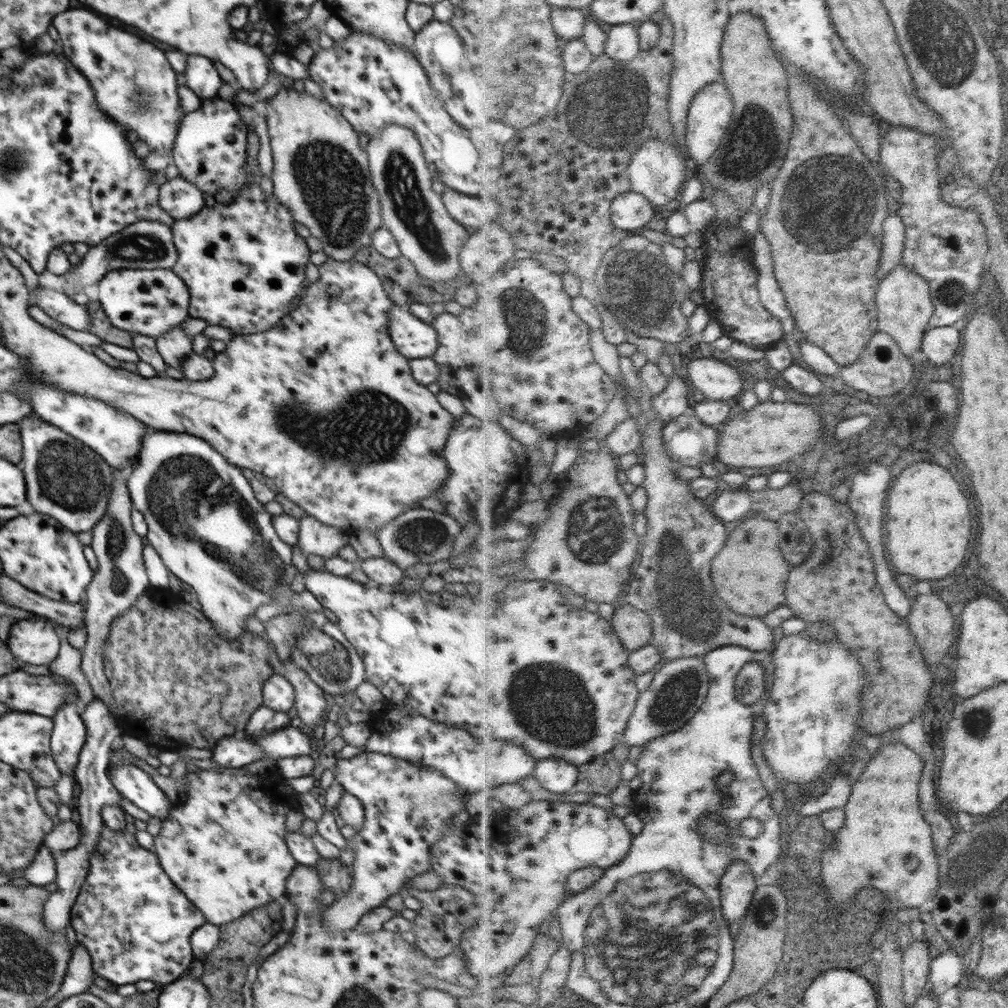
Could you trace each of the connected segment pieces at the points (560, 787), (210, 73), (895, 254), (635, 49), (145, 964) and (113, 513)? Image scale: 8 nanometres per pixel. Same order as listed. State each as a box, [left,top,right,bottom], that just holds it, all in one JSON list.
[[535,758,581,794],[186,55,223,99],[880,211,907,281],[607,23,643,63],[69,825,206,986],[80,467,151,708]]

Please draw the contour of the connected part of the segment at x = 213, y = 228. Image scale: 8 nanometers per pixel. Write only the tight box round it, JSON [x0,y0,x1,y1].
[171,180,311,336]

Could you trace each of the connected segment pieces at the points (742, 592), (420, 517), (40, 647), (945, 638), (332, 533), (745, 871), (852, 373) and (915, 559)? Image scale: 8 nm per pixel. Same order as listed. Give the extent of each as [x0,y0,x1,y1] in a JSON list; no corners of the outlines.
[[714,516,792,616],[378,508,462,570],[7,618,60,665],[907,594,957,665],[296,515,349,559],[722,861,758,924],[842,331,914,396],[890,462,972,578]]

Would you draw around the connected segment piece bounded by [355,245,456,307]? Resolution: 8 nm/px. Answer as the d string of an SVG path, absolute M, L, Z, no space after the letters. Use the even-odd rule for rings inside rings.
M371 245L360 248L359 252L355 255L355 261L368 266L368 268L383 280L386 288L385 292L388 294L389 299L398 306L408 306L410 304L432 305L445 301L444 304L453 307L453 302L450 302L450 300L455 298L456 294L453 285L446 281L430 281L424 279L421 275L418 275L414 264L403 255L398 259L388 259L381 256Z

